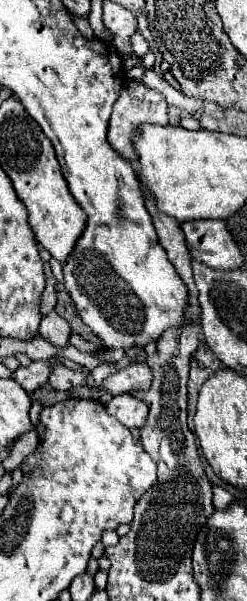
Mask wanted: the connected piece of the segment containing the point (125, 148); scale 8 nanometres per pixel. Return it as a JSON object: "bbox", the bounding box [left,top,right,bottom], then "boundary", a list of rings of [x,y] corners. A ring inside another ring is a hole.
{"bbox":[109,81,169,169],"boundary":[[[129,81],[123,89],[121,89],[121,95],[119,99],[115,101],[113,105],[113,113],[111,113],[111,121],[109,121],[109,143],[125,157],[133,163],[133,167],[137,169],[139,163],[137,163],[137,151],[133,151],[133,131],[143,125],[143,123],[161,123],[161,125],[167,125],[169,123],[169,117],[167,117],[167,101],[165,97],[159,93],[159,91],[153,91],[149,87],[145,87],[143,83],[139,81]]]}

